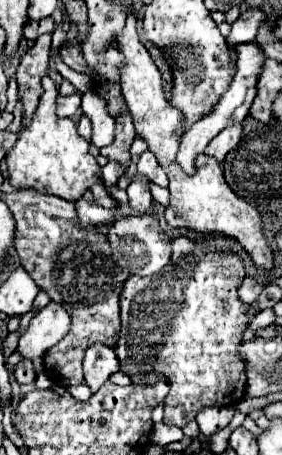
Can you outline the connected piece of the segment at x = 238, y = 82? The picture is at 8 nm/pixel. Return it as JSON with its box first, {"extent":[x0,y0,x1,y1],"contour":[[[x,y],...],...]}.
{"extent":[176,42,265,174],"contour":[[[257,42],[240,44],[237,46],[236,51],[236,74],[234,78],[232,78],[230,86],[226,88],[224,94],[220,94],[220,98],[216,100],[216,104],[212,106],[212,110],[206,112],[196,124],[192,124],[192,126],[186,130],[186,134],[182,136],[180,150],[178,150],[178,156],[176,156],[176,158],[178,158],[178,164],[182,166],[182,170],[186,170],[188,174],[194,172],[194,158],[196,158],[200,152],[204,152],[204,148],[210,144],[210,140],[212,140],[220,130],[224,130],[226,126],[232,126],[232,124],[236,124],[236,122],[242,122],[242,120],[248,116],[250,102],[254,100],[254,94],[257,92],[257,82],[262,72],[265,54]]]}

